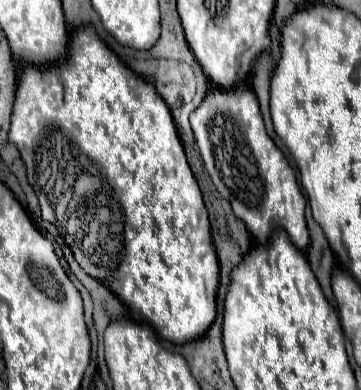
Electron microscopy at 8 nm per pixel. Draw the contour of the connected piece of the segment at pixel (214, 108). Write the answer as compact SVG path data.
M210 86L202 104L190 114L190 124L216 190L222 198L230 200L236 216L246 224L250 234L258 242L264 242L274 228L284 228L296 248L306 250L310 244L304 216L306 198L298 186L296 172L266 132L256 94L248 86L228 90Z

